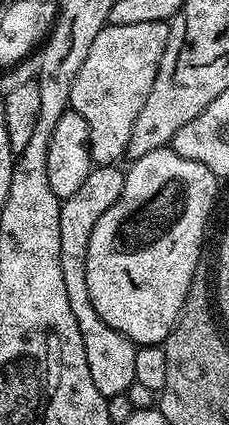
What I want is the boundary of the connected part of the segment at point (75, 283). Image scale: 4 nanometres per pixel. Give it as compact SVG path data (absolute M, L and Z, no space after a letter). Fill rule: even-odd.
M120 164L99 165L90 169L79 191L62 200L59 215L59 263L63 267L67 300L71 302L75 323L79 323L79 335L83 335L83 351L87 351L87 368L91 371L91 380L99 395L106 399L128 393L131 383L135 381L138 346L115 331L115 327L107 327L107 323L99 319L99 311L95 311L91 295L87 295L87 247L91 243L91 231L95 231L95 223L99 223L103 211L107 211L107 207L111 207L115 199L123 195L124 182L125 169Z

